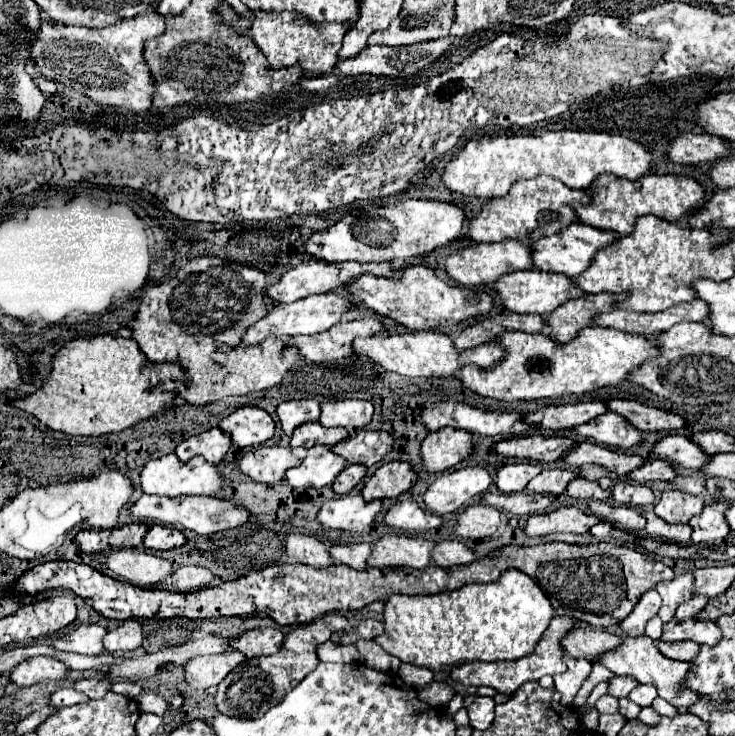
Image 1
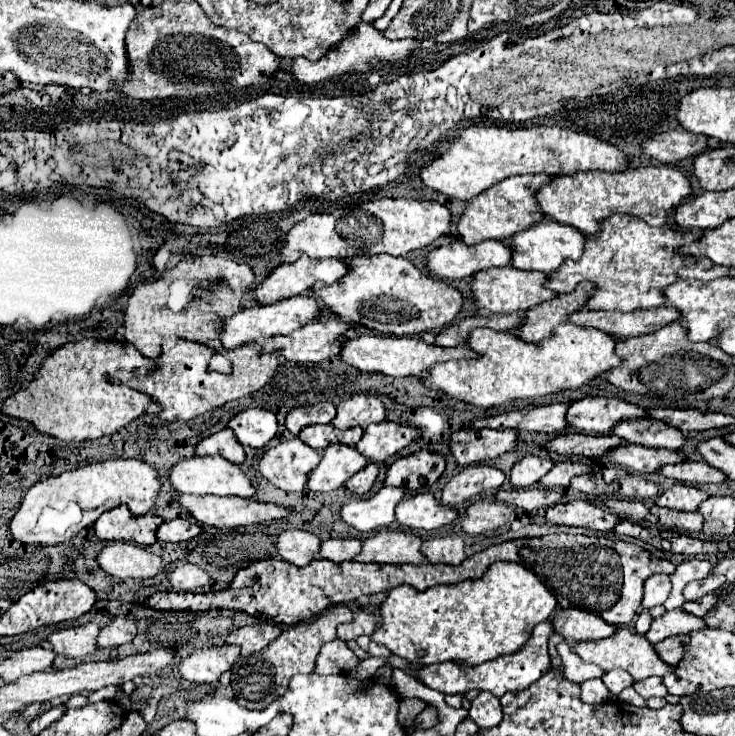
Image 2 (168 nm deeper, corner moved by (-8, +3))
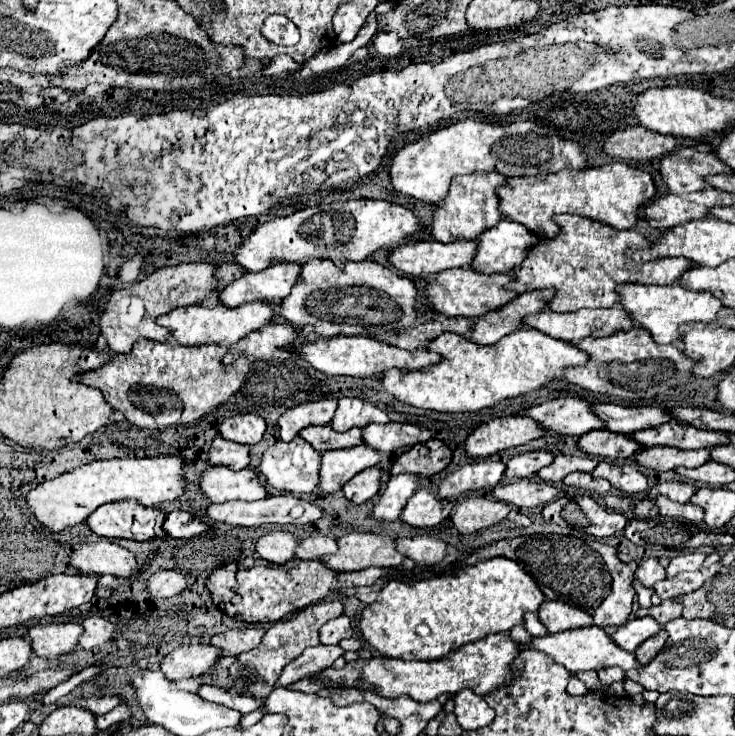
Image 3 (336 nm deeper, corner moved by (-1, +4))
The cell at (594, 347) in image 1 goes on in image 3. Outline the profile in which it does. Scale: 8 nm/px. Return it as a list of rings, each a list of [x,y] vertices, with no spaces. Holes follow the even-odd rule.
[[[519,328],[491,346],[475,344],[461,334],[443,332],[427,346],[427,350],[439,352],[443,360],[407,374],[397,370],[385,372],[383,386],[405,404],[437,412],[477,412],[495,406],[501,400],[539,390],[559,378],[565,368],[589,362],[585,350],[571,342],[551,338],[545,332],[537,332],[535,328]]]

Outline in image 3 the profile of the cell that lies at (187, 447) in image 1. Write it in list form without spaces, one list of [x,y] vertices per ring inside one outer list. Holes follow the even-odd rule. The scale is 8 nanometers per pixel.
[[[217,434],[213,438],[211,448],[207,450],[207,456],[209,456],[209,464],[213,466],[229,466],[233,470],[241,470],[247,468],[249,464],[249,446],[241,446]]]

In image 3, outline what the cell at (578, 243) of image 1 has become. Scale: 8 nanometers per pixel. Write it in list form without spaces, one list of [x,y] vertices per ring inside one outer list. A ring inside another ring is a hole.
[[[501,220],[501,224],[479,236],[473,268],[485,274],[511,272],[523,264],[527,250],[541,242],[543,238],[527,230],[523,224]]]

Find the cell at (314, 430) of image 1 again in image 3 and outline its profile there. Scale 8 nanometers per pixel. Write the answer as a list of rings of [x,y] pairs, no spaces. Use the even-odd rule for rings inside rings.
[[[329,424],[327,426],[309,426],[299,432],[303,440],[307,440],[317,452],[337,450],[337,448],[351,448],[363,444],[361,428],[351,428],[347,432],[335,432]]]

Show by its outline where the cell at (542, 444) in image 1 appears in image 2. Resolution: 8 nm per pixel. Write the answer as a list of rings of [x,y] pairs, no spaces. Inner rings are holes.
[[[566,433],[558,435],[548,443],[548,451],[556,451],[562,455],[582,455],[588,459],[598,459],[608,453],[608,449],[616,449],[626,441],[616,435],[582,435],[582,433]]]

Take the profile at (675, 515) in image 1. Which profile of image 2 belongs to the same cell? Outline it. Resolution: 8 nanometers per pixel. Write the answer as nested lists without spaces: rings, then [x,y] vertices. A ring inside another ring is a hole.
[[[676,483],[656,499],[656,505],[678,509],[678,511],[696,511],[704,499],[708,499],[706,491],[686,483]]]

